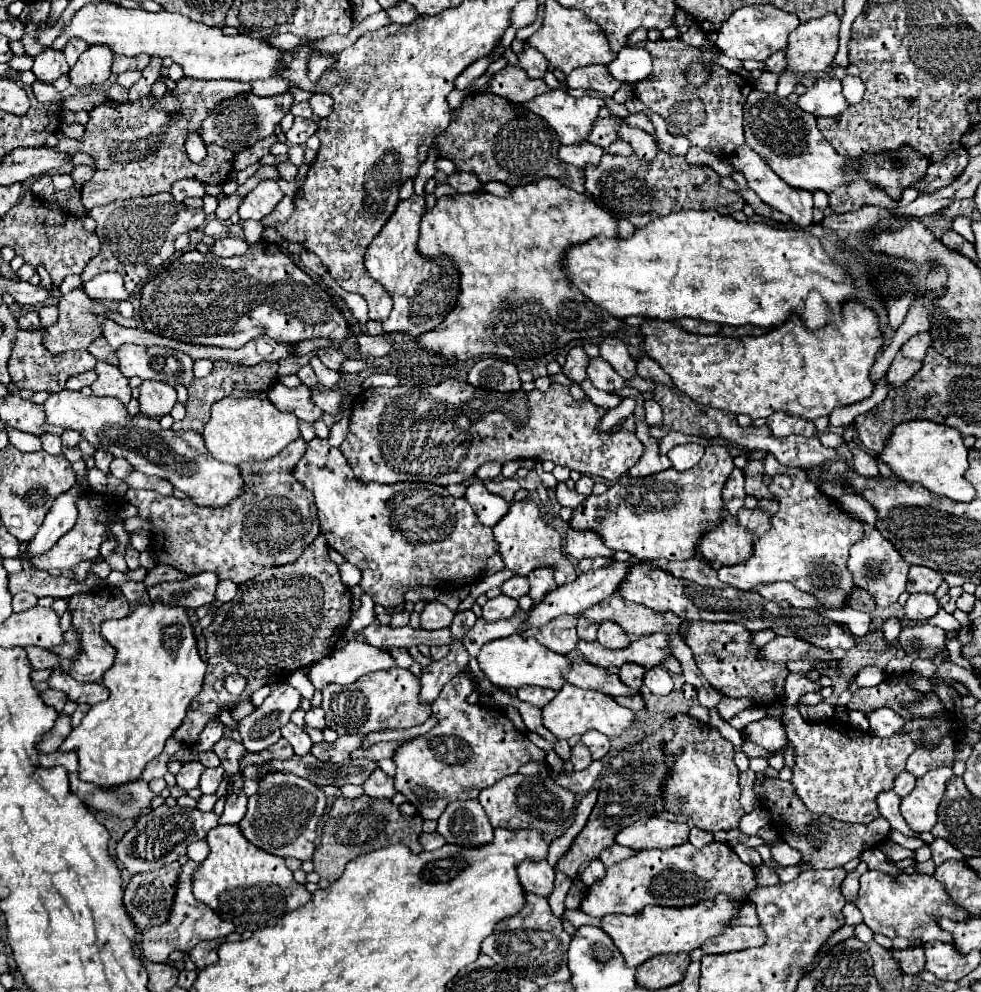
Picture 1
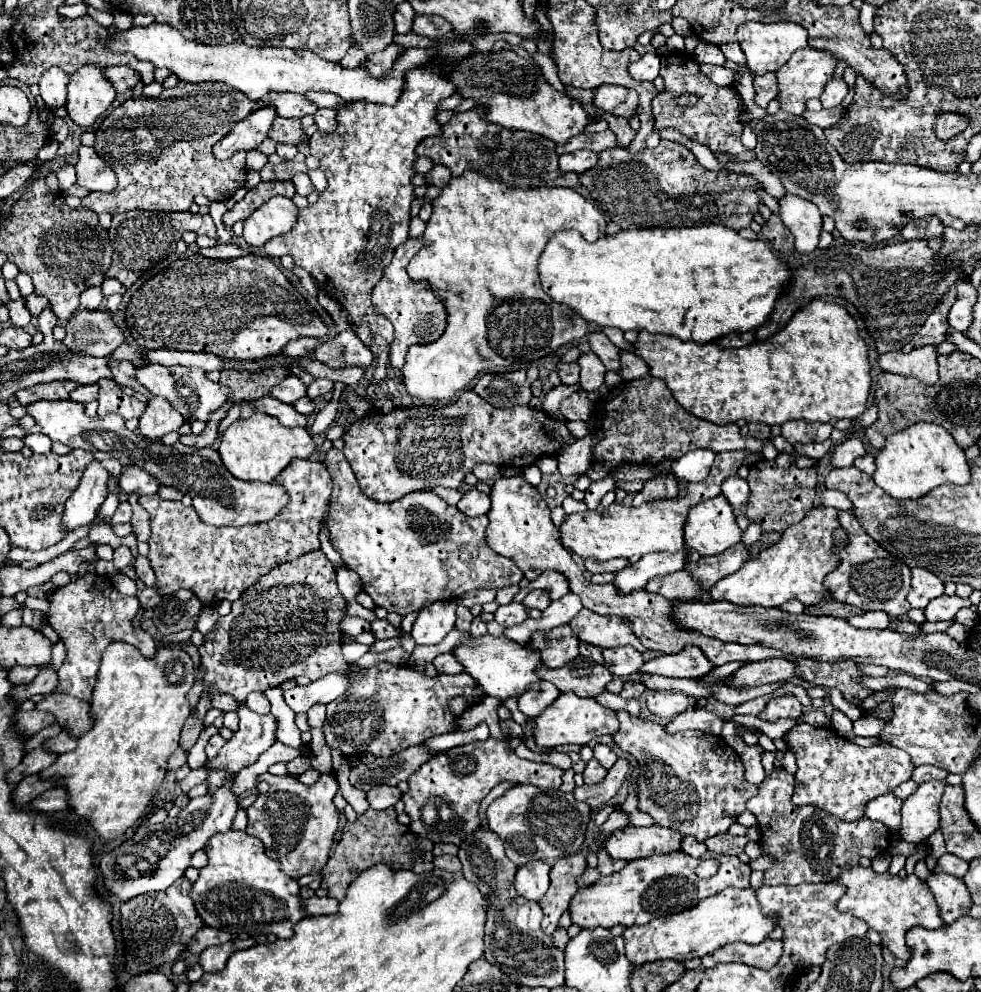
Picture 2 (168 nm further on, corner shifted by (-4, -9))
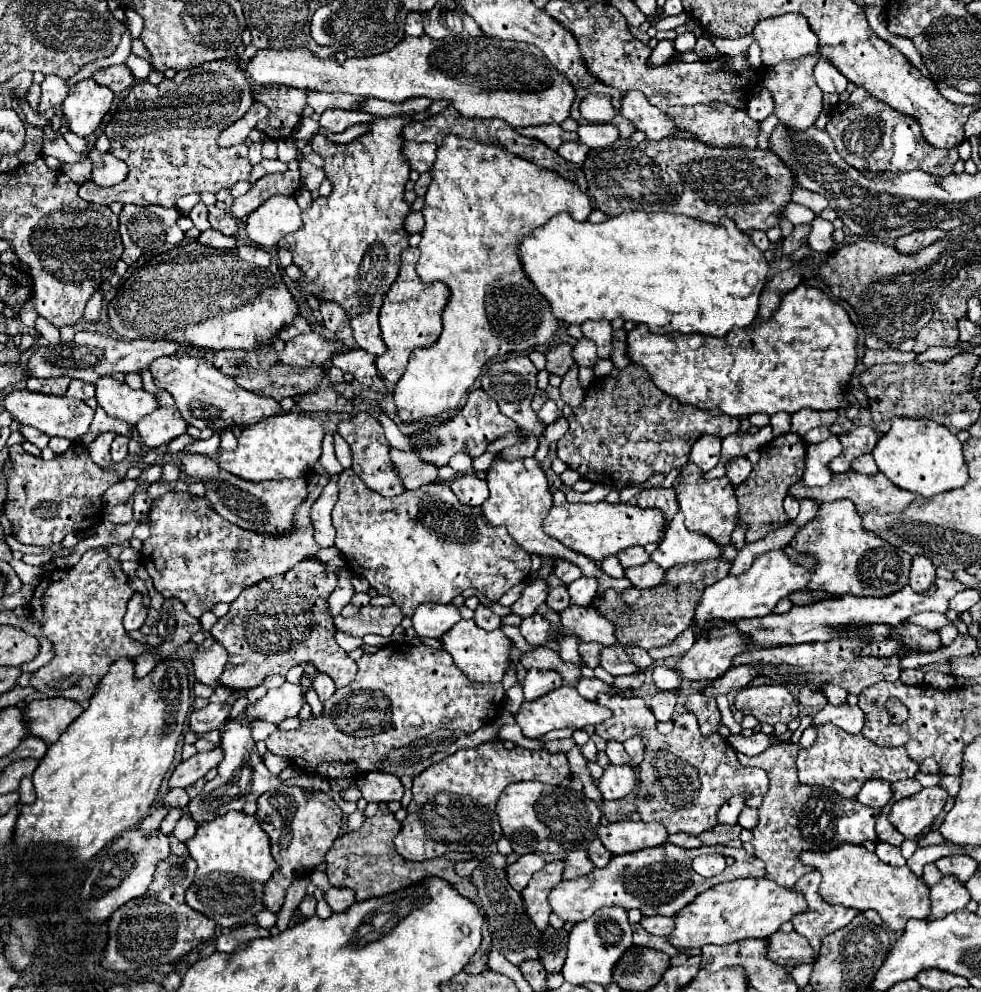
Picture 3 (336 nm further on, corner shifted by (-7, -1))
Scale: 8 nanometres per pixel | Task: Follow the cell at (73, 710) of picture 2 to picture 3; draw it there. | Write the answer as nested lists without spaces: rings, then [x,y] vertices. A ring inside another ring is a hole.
[[[61,697],[33,701],[23,711],[25,729],[29,731],[29,737],[39,737],[51,745],[61,737],[65,727],[81,715],[81,711],[81,703]]]

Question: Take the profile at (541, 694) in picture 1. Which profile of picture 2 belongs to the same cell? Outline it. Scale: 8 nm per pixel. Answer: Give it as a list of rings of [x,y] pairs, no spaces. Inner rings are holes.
[[[542,681],[542,685],[532,685],[522,697],[518,697],[518,707],[526,717],[538,717],[546,707],[550,707],[558,699],[560,691]]]

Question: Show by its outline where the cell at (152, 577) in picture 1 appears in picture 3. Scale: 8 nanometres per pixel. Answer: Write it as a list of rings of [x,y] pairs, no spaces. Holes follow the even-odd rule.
[[[135,593],[135,597],[127,605],[127,613],[123,617],[123,627],[127,631],[141,629],[145,625],[145,617],[147,617],[147,609],[143,607],[143,599],[139,593]]]

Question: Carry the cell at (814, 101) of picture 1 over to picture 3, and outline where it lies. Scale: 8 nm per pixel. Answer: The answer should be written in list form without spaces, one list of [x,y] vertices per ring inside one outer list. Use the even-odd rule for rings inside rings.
[[[819,57],[817,65],[815,65],[815,79],[817,85],[825,91],[825,93],[843,93],[847,87],[847,79],[843,73],[839,73],[833,63],[829,61],[829,57]]]

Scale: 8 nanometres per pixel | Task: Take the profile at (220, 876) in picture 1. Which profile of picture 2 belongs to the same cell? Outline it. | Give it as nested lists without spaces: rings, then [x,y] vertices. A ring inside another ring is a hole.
[[[228,831],[228,833],[218,833],[218,837],[212,837],[206,847],[204,847],[206,855],[208,855],[208,865],[204,869],[200,869],[200,877],[198,881],[192,885],[190,897],[194,899],[196,911],[202,917],[202,921],[214,929],[222,929],[234,937],[238,937],[240,933],[248,933],[258,935],[276,935],[276,937],[292,937],[294,933],[294,925],[310,915],[330,915],[338,911],[338,901],[330,899],[330,897],[310,897],[304,899],[300,895],[300,887],[296,883],[296,879],[292,879],[290,875],[282,873],[280,865],[264,855],[262,849],[262,841],[250,837],[244,831]]]

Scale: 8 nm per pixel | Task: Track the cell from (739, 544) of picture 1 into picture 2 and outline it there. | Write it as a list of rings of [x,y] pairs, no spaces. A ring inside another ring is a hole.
[[[724,495],[710,501],[702,501],[696,509],[690,509],[684,527],[686,545],[700,557],[724,553],[730,545],[738,543],[742,537],[736,525],[734,511]]]

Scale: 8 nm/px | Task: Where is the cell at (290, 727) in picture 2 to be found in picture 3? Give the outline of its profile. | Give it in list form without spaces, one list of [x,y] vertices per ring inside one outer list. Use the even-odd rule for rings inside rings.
[[[267,721],[255,723],[255,725],[253,725],[253,739],[257,739],[257,741],[267,739],[273,731],[277,731],[277,725],[273,725],[273,723],[267,723]]]

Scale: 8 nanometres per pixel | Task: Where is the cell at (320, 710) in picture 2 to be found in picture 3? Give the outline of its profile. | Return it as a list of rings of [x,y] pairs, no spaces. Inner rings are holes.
[[[317,671],[315,679],[313,679],[313,689],[317,691],[317,695],[319,695],[321,701],[327,701],[327,699],[335,693],[335,683],[333,683],[333,679],[329,679],[325,673]]]

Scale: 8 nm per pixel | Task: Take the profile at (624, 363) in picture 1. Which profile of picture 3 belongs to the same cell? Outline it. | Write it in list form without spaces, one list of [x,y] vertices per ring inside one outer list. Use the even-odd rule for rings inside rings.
[[[585,321],[581,325],[581,331],[587,339],[595,341],[597,355],[601,359],[609,359],[611,353],[611,323],[609,321]]]

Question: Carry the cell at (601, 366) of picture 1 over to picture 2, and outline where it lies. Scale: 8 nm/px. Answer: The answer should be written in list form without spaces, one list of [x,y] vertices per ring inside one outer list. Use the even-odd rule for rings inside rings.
[[[590,351],[586,355],[580,355],[578,359],[580,365],[580,385],[586,391],[598,391],[600,385],[604,385],[604,365],[602,361]]]

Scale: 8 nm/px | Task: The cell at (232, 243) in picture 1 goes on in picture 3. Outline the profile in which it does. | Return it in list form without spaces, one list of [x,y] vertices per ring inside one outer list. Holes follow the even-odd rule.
[[[207,229],[199,235],[197,239],[201,245],[209,245],[213,249],[233,249],[237,245],[237,239],[235,237],[227,237],[215,229]]]

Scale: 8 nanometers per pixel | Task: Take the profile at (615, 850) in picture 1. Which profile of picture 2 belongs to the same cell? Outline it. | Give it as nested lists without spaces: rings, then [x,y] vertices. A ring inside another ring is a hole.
[[[600,849],[600,851],[598,851],[598,871],[600,871],[602,875],[612,875],[612,873],[616,873],[616,871],[624,869],[624,867],[626,867],[626,863],[628,863],[628,861],[612,859],[612,857],[608,855],[608,851],[606,851],[606,849]]]

